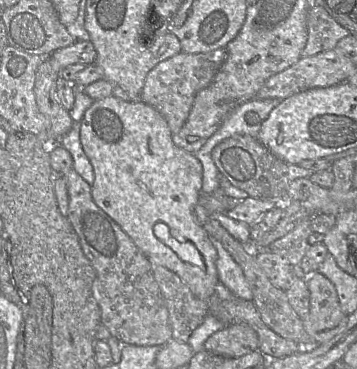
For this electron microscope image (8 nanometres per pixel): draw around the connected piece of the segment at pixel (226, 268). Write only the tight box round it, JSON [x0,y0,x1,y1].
[211,238,252,300]

